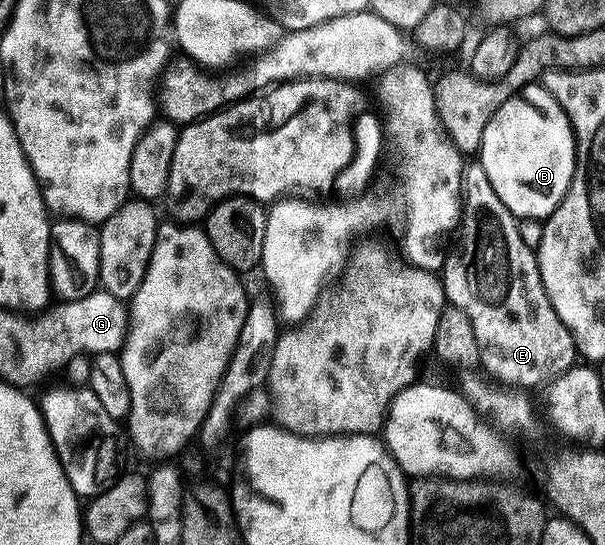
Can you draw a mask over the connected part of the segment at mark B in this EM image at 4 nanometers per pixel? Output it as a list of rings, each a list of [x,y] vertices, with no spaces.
[[[531,84],[504,100],[504,104],[500,104],[497,117],[514,119],[511,122],[492,120],[486,125],[482,133],[480,165],[484,168],[496,196],[500,196],[502,203],[513,212],[515,218],[545,220],[564,200],[574,175],[576,147],[574,130],[568,116],[562,112],[560,104],[547,92],[545,86]]]

